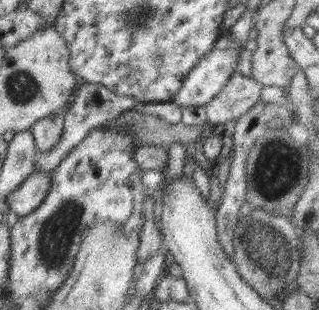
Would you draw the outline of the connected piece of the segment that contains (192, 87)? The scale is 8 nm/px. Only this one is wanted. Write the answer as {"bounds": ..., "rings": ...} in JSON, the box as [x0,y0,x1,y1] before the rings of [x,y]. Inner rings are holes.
{"bounds":[170,36,239,109],"rings":[[[220,36],[214,42],[212,49],[204,57],[201,57],[200,61],[190,70],[170,102],[181,109],[187,106],[205,106],[221,93],[239,59],[238,42]]]}

